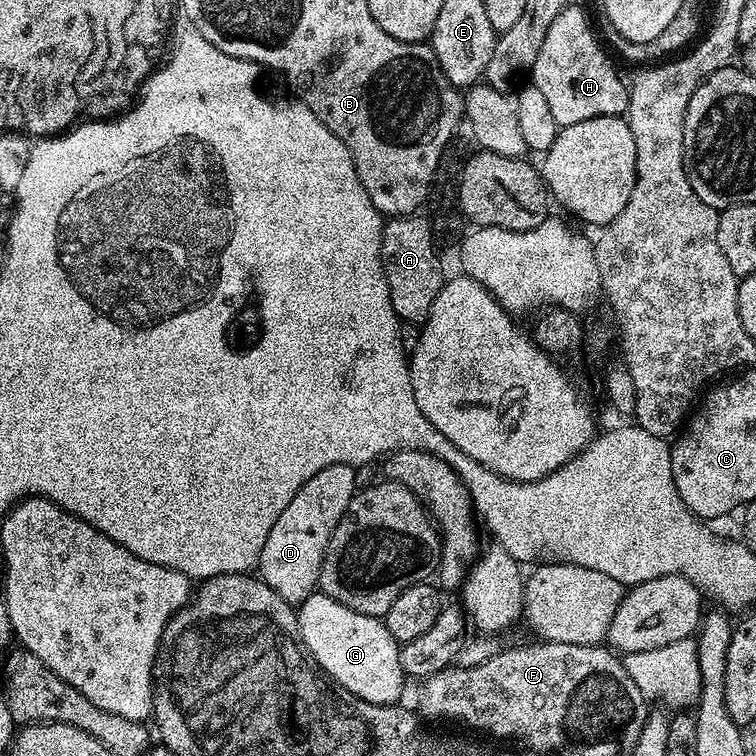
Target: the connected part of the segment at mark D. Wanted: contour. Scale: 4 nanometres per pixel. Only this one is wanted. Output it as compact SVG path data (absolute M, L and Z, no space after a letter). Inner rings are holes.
M350 464L326 466L326 470L318 470L318 474L314 474L314 478L310 478L310 482L306 482L302 490L294 494L294 498L290 498L290 506L286 506L286 510L278 514L278 522L274 522L274 526L270 529L266 546L262 546L262 554L258 561L258 575L266 582L266 586L270 586L270 590L274 590L274 594L278 594L278 598L282 598L288 604L299 606L305 598L317 591L326 546L342 514L346 514L346 506L350 506L353 496L358 491L356 472L357 469Z

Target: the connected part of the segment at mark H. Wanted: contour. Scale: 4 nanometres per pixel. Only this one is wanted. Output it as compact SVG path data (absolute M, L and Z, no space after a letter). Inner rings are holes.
M579 6L562 10L562 14L550 22L542 50L538 50L538 58L530 69L530 82L542 90L557 126L586 122L599 116L618 116L628 111L629 89L600 49L588 25L588 16Z

